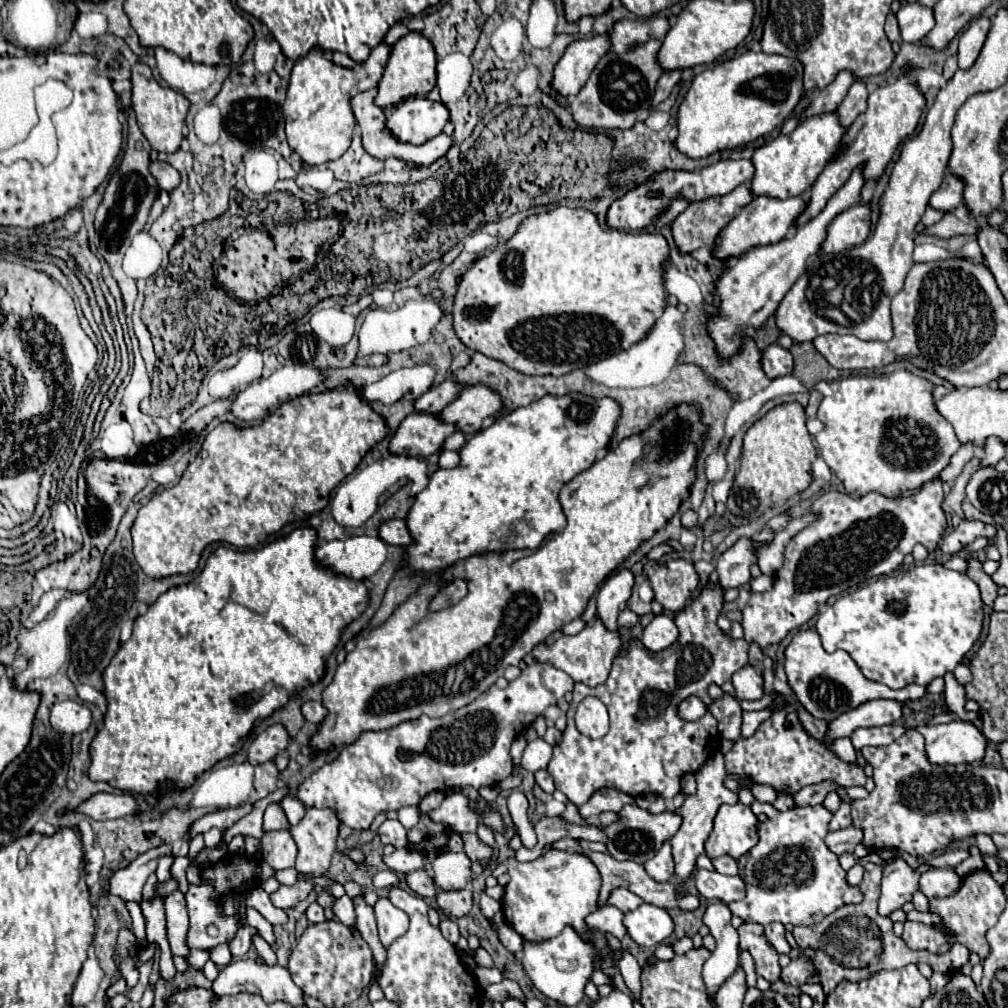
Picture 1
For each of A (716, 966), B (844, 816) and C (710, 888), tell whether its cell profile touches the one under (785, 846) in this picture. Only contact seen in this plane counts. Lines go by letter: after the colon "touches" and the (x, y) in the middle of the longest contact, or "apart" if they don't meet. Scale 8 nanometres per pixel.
A: touches (729, 909)
B: touches (829, 822)
C: touches (745, 890)

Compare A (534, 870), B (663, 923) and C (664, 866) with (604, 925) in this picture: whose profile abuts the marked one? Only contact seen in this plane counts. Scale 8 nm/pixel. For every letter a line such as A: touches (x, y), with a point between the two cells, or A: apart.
A: touches (586, 917)
B: touches (624, 924)
C: apart

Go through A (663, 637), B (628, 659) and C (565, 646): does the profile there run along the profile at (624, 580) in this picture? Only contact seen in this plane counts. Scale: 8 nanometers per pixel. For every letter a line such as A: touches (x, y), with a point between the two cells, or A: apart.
A: apart
B: apart
C: touches (605, 626)

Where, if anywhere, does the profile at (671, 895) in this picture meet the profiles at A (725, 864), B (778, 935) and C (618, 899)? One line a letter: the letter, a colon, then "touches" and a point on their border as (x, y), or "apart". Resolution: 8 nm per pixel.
A: apart
B: apart
C: touches (628, 890)

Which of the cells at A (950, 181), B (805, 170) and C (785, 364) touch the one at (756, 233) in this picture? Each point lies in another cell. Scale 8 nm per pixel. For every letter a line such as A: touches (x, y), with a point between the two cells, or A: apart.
A: apart
B: touches (779, 197)
C: apart

